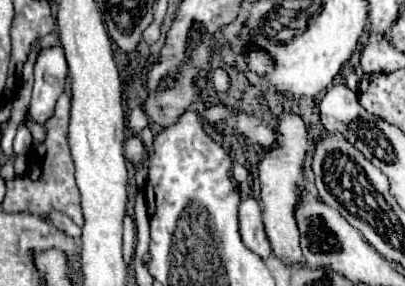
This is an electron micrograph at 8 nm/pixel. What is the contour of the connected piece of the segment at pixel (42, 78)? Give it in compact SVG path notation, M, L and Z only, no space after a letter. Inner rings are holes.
M60 44L42 48L34 68L34 90L30 102L30 118L38 124L46 122L52 112L56 98L64 92L66 84L66 58Z

